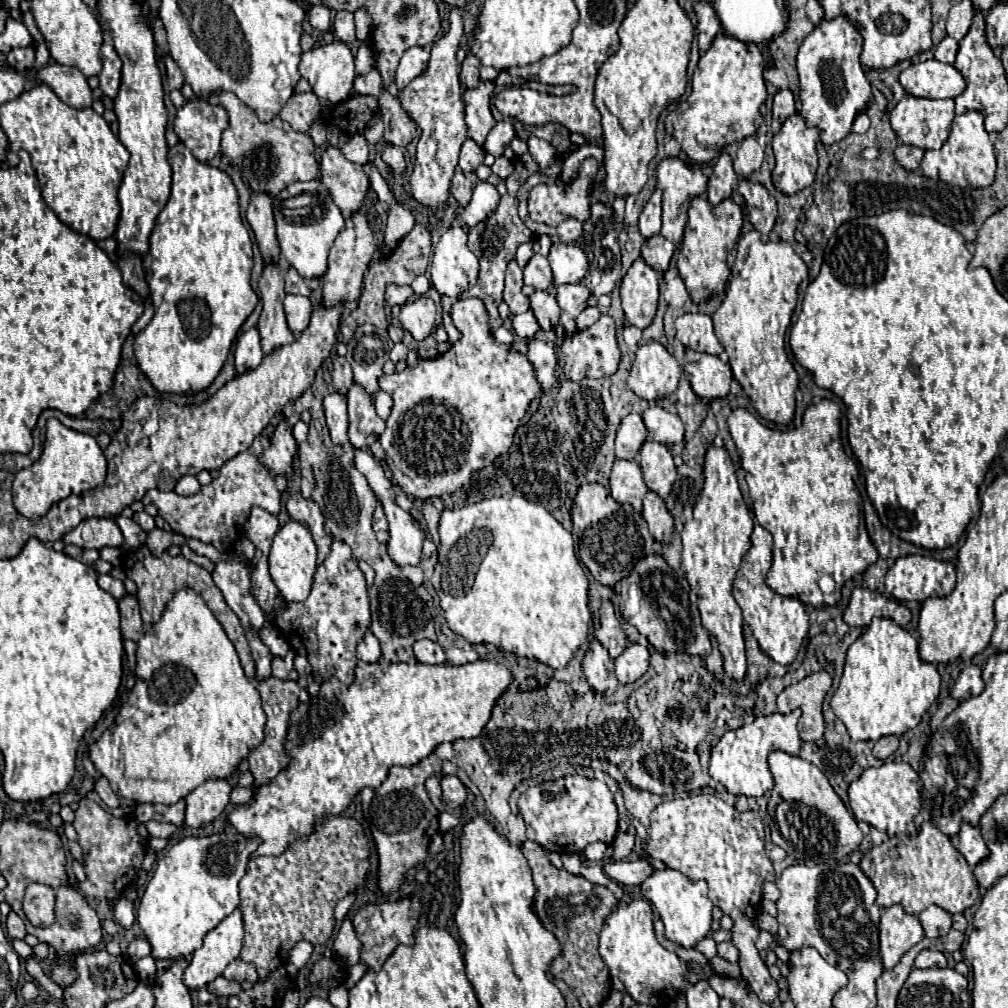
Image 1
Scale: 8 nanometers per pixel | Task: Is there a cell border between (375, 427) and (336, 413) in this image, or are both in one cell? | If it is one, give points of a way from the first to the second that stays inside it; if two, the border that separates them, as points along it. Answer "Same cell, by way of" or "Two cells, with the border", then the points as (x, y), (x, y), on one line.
Two cells, with the border (347, 397), (347, 413), (349, 420), (349, 430), (347, 435), (349, 441)

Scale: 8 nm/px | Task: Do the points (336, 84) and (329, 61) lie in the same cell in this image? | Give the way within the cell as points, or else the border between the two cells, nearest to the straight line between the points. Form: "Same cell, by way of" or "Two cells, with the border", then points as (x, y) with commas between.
Same cell, by way of (331, 73)

